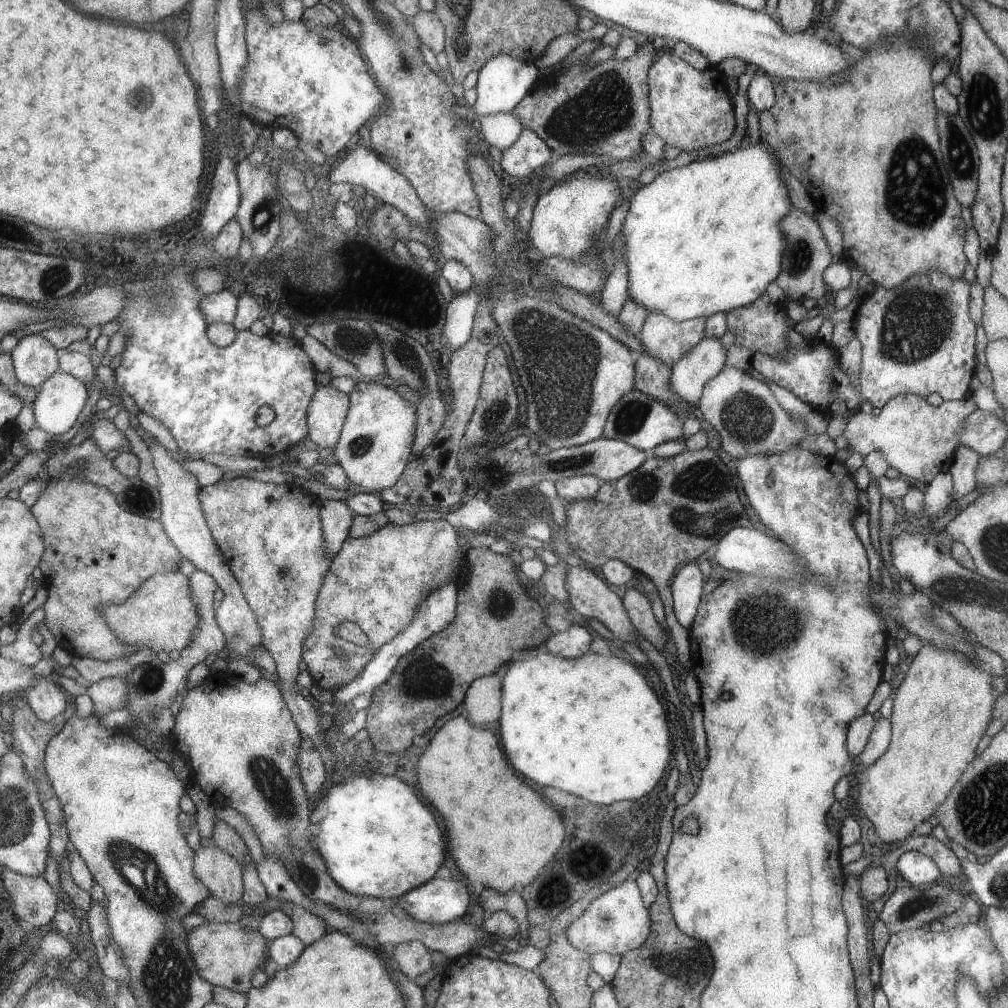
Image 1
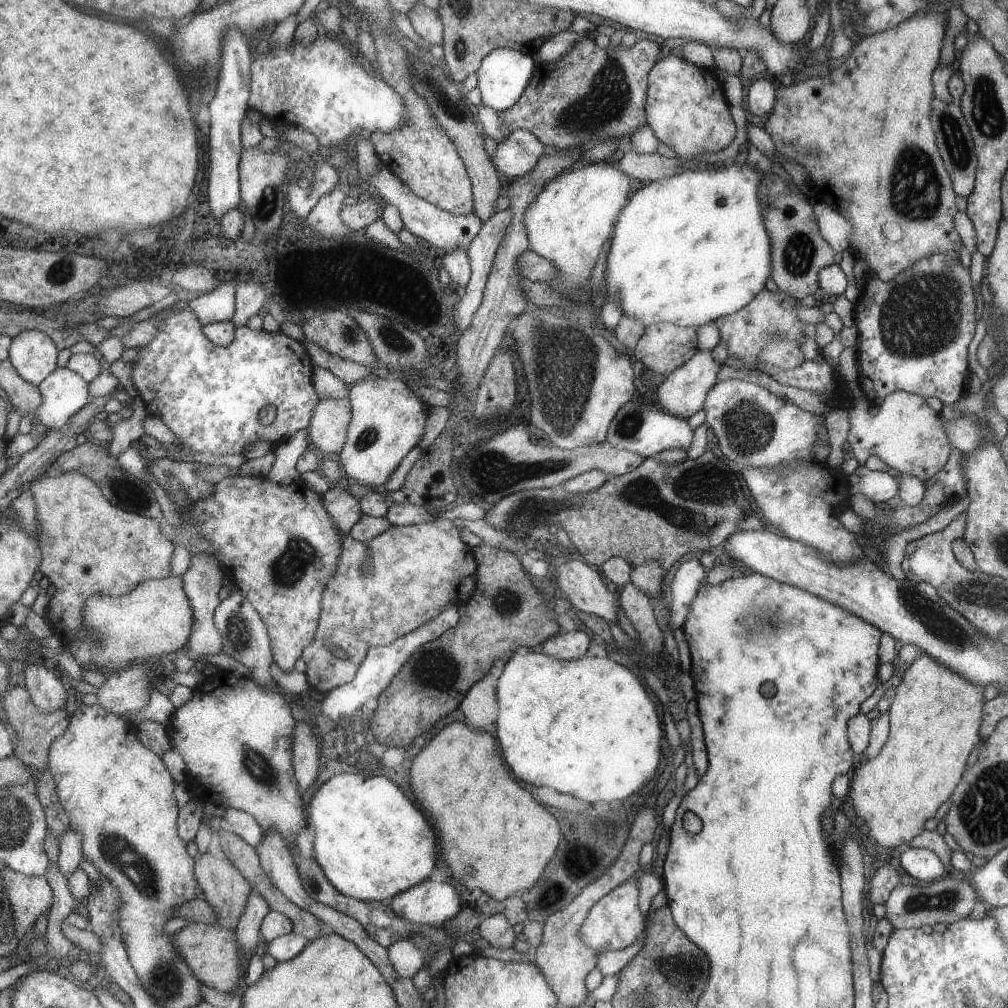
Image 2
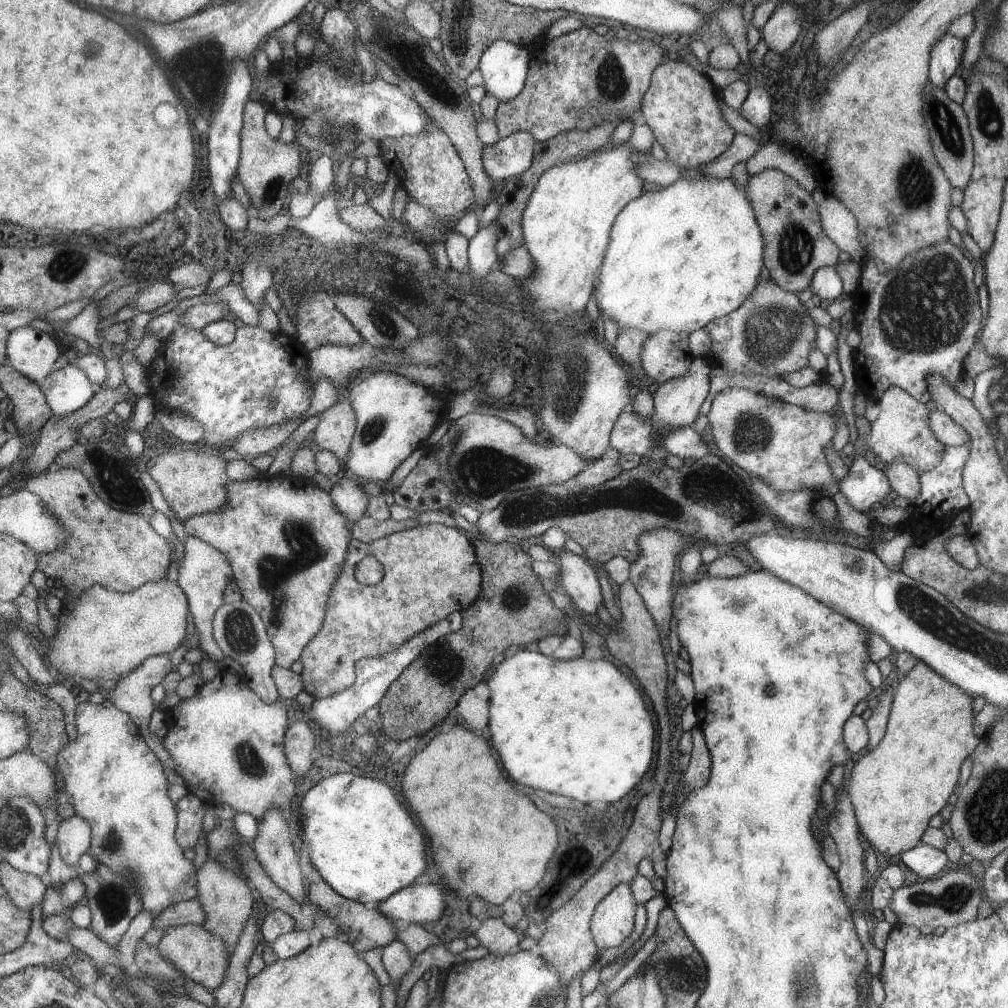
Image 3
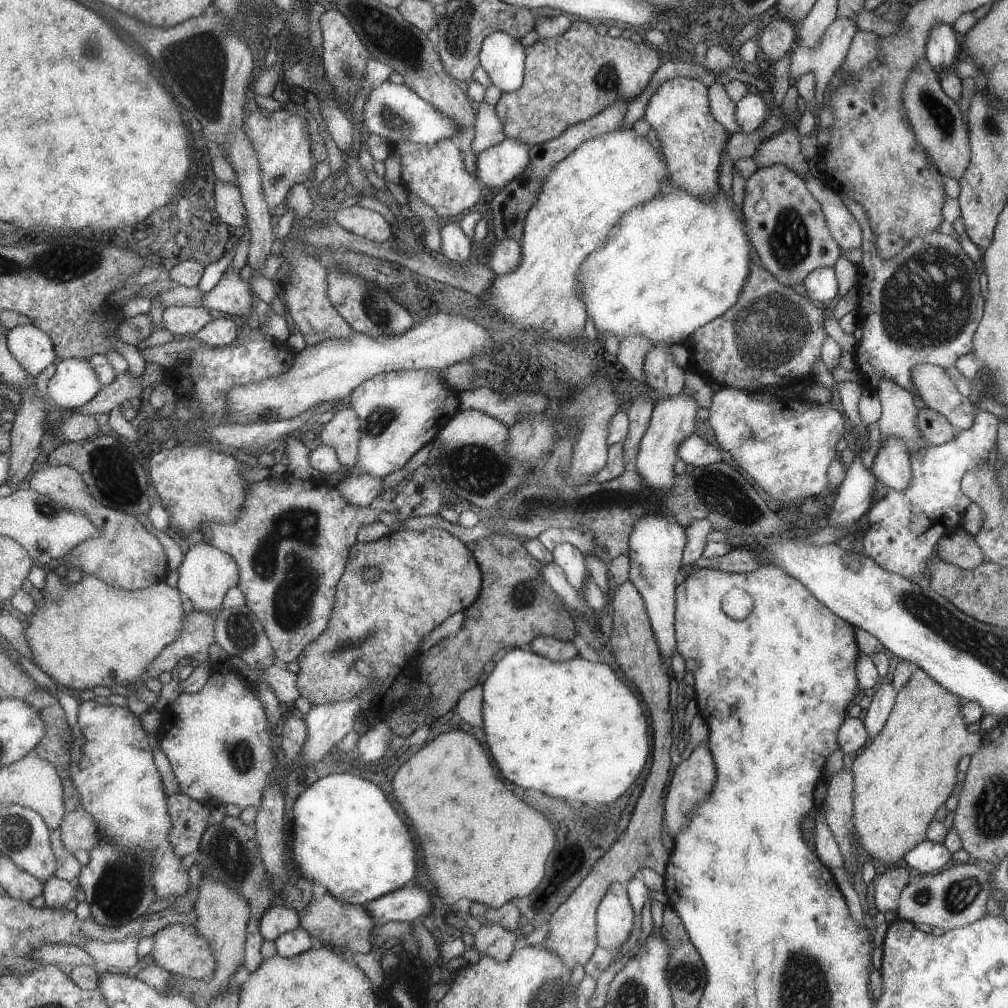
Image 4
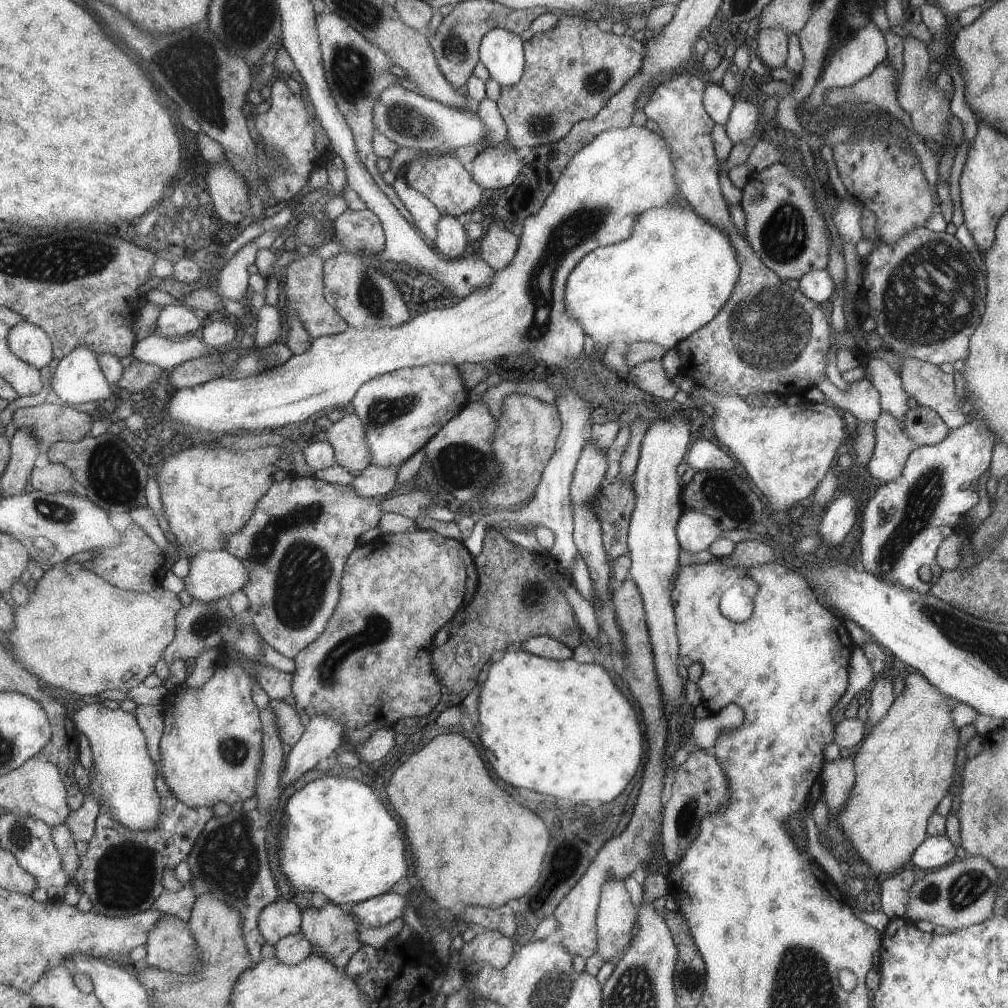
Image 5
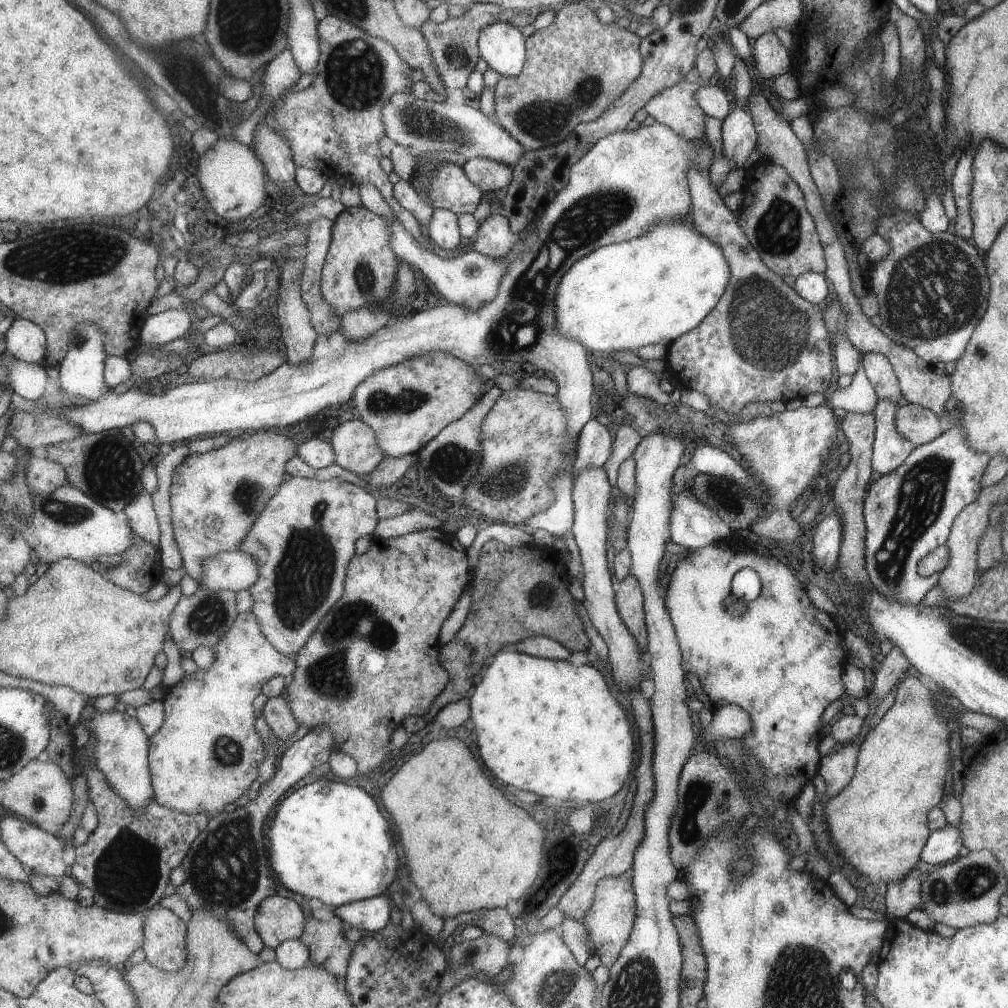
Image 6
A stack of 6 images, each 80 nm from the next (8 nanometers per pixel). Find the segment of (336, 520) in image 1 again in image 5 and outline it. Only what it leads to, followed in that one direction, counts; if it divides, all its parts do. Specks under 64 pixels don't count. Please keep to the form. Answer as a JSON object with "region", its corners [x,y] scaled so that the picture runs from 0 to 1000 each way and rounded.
{"region":[[[364,461],[358,467],[356,472],[351,472],[346,482],[357,493],[373,493],[376,490],[381,491],[390,484],[393,478],[395,464],[378,464],[372,461]]]}

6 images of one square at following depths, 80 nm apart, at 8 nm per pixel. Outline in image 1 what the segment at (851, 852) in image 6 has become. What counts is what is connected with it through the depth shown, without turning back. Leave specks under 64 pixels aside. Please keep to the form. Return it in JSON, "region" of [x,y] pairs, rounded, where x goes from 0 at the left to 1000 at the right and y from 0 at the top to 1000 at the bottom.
{"region":[[[915,640],[910,649],[904,655],[904,658],[900,659],[901,663],[898,665],[898,671],[895,677],[890,681],[888,685],[887,693],[885,693],[884,709],[882,710],[884,721],[884,732],[881,741],[878,746],[874,748],[867,757],[860,759],[858,764],[851,768],[850,775],[850,792],[849,800],[856,806],[861,813],[867,819],[867,825],[878,836],[885,837],[886,835],[893,836],[905,827],[906,822],[918,814],[924,808],[927,808],[927,804],[938,794],[943,782],[950,776],[950,772],[957,764],[957,760],[961,759],[963,754],[966,754],[967,741],[977,720],[981,717],[983,712],[983,703],[985,694],[989,690],[983,688],[983,683],[981,683],[981,673],[983,669],[981,663],[974,662],[973,659],[965,658],[961,656],[953,648],[945,648],[944,646],[928,644],[924,640]]]}

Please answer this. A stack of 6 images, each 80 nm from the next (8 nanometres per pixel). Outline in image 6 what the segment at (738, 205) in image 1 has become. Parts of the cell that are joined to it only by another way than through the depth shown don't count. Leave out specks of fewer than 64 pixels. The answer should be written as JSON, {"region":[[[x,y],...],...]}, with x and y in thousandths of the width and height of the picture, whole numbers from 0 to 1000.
{"region":[[[670,216],[664,221],[654,219],[635,235],[595,244],[593,247],[587,248],[580,254],[573,256],[562,268],[553,282],[550,300],[551,319],[553,319],[554,330],[563,336],[569,336],[570,339],[576,340],[584,349],[594,355],[594,353],[598,354],[599,351],[608,348],[630,349],[634,344],[640,342],[658,342],[662,345],[665,339],[672,337],[678,330],[689,325],[699,315],[700,312],[705,310],[708,304],[712,302],[713,295],[716,294],[721,282],[723,282],[724,266],[723,260],[717,254],[715,245],[708,238],[702,237],[700,233],[695,232],[693,228],[689,228],[688,222],[676,222],[676,217]]]}

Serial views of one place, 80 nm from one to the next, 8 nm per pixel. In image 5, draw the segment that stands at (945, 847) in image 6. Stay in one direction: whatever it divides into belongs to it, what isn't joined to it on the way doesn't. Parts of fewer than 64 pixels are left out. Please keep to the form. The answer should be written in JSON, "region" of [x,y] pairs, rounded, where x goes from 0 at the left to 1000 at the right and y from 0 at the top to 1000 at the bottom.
{"region":[[[938,827],[932,829],[921,829],[904,850],[907,859],[911,859],[916,863],[924,863],[924,861],[932,861],[936,857],[939,857],[943,851],[947,849],[947,840]]]}

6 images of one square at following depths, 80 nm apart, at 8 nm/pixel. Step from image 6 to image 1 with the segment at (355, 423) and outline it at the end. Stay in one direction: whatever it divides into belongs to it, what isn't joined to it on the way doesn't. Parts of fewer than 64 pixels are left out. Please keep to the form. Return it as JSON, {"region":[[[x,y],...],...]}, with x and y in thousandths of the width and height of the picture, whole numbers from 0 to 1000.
{"region":[[[314,382],[306,403],[305,423],[307,437],[316,445],[331,444],[338,435],[339,423],[346,407],[345,392],[326,382]]]}

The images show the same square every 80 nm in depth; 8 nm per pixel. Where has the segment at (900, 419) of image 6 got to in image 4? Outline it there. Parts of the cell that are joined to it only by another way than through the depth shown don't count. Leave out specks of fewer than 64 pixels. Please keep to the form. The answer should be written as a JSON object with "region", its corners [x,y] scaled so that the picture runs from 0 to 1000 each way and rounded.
{"region":[[[922,404],[911,407],[910,421],[915,434],[924,442],[933,441],[943,437],[949,429],[943,423],[943,420],[939,419],[938,413]]]}

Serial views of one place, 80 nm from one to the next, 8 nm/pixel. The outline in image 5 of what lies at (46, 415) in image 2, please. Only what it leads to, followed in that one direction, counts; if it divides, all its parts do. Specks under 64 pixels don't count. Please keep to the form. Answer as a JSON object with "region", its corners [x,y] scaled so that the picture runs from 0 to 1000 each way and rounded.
{"region":[[[78,342],[59,359],[52,376],[55,391],[63,401],[107,400],[114,395],[113,384],[102,369],[98,351]]]}

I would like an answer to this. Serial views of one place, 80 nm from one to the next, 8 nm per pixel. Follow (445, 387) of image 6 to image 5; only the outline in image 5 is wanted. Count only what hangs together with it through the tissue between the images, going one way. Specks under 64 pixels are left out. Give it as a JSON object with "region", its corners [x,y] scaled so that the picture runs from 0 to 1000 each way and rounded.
{"region":[[[448,359],[400,364],[367,375],[348,394],[350,410],[362,419],[368,461],[396,462],[463,402],[463,385]]]}

